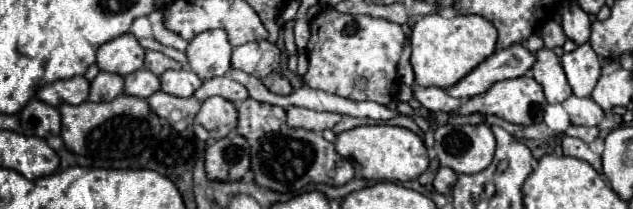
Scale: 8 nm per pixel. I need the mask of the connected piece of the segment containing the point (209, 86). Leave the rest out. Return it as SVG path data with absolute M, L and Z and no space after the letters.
M221 76L221 78L205 80L203 86L195 92L195 98L201 100L201 102L207 100L207 98L211 98L211 96L221 96L221 98L233 102L233 104L235 104L235 102L243 102L243 100L249 98L247 88L241 86L239 82L231 80L229 76Z

